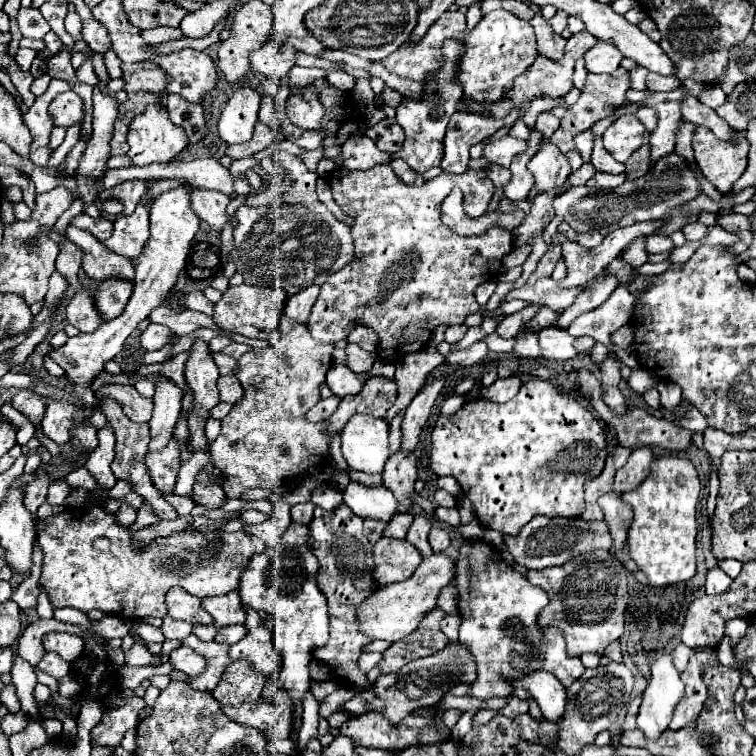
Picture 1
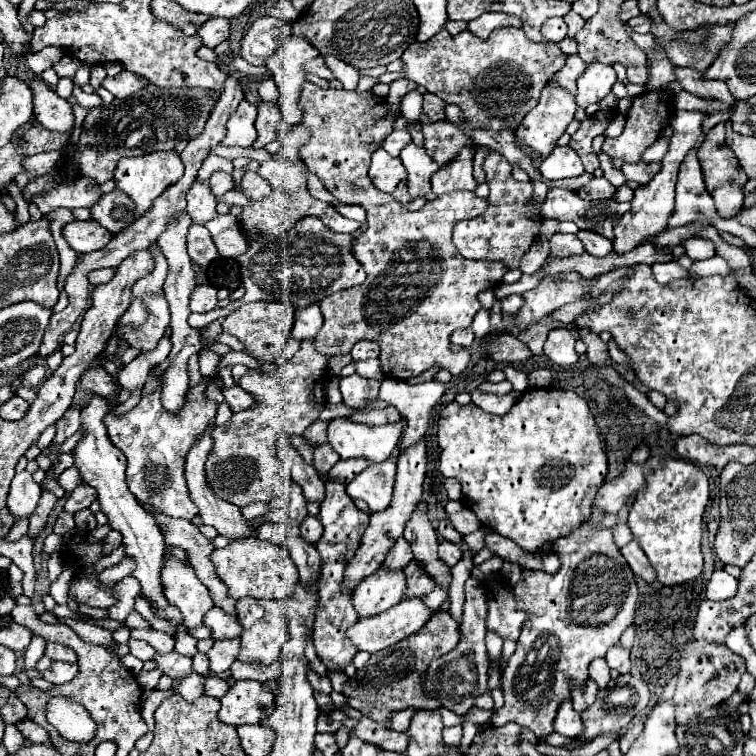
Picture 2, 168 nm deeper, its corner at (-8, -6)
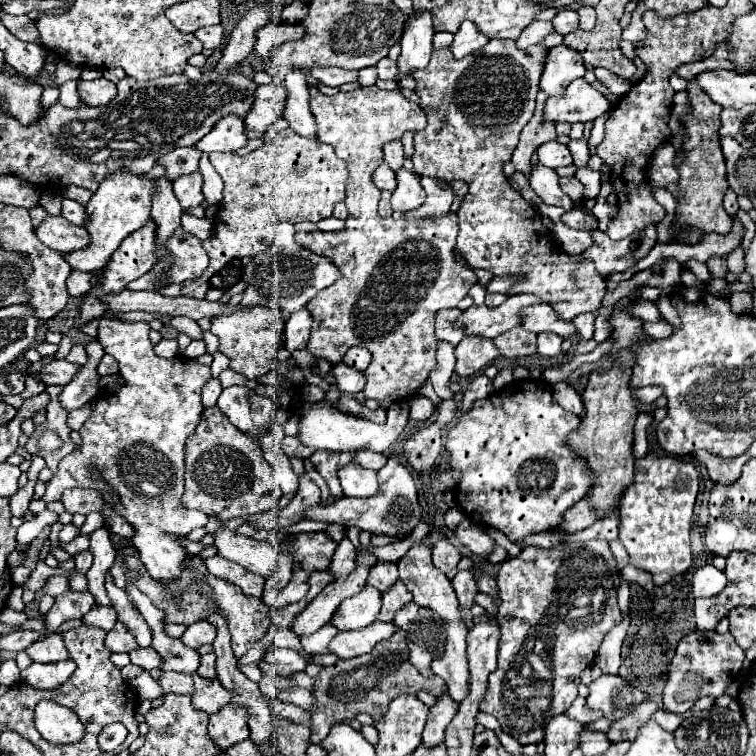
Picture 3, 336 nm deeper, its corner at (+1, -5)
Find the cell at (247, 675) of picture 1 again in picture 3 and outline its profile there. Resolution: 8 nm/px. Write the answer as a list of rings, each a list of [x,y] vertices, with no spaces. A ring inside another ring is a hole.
[[[225,704],[217,714],[209,718],[209,736],[225,752],[231,744],[249,738],[247,718],[249,718],[247,708],[239,704]]]

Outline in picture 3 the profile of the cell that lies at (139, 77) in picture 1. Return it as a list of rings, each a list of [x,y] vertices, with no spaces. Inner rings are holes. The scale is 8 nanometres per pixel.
[[[107,78],[97,80],[79,80],[79,94],[87,106],[103,106],[109,104],[117,96],[117,84]]]

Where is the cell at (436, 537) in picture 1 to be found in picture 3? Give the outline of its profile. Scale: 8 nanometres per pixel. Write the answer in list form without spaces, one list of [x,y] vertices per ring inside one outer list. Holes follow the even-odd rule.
[[[439,540],[433,546],[433,564],[441,570],[441,572],[449,572],[451,568],[455,568],[461,560],[461,552],[457,546],[453,546],[449,540]]]

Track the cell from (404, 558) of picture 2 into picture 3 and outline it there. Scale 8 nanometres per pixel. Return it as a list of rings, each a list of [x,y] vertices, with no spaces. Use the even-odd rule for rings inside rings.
[[[377,562],[369,572],[367,584],[385,592],[385,588],[389,588],[389,584],[393,584],[393,580],[397,580],[397,578],[399,578],[399,574],[397,574],[395,562]]]

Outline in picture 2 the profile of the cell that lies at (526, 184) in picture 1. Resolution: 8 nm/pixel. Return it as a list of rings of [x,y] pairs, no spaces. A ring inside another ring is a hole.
[[[546,85],[538,105],[516,129],[518,145],[528,145],[540,151],[542,157],[548,157],[556,147],[556,139],[574,119],[574,111],[576,101],[570,97],[570,93],[566,93],[566,89],[558,89],[558,85]]]

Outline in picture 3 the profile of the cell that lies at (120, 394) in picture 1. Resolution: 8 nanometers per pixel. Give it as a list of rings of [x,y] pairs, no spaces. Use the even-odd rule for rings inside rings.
[[[51,360],[49,364],[45,364],[37,374],[35,378],[45,382],[45,384],[57,384],[57,386],[67,386],[75,376],[77,372],[81,370],[79,364],[73,364],[69,360]]]

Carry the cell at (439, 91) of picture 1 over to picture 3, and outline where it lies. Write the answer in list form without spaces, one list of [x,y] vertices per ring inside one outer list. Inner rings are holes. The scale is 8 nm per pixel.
[[[399,168],[395,172],[397,188],[391,198],[393,210],[415,210],[425,200],[425,190],[419,182],[419,176],[409,172],[407,168]]]

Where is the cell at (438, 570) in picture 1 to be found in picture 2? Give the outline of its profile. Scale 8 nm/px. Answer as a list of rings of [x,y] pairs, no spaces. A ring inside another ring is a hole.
[[[410,599],[400,601],[392,609],[368,617],[358,619],[346,633],[346,637],[352,641],[352,645],[358,651],[376,653],[380,649],[386,649],[400,639],[410,637],[416,633],[428,619],[432,617],[430,609],[424,605],[422,599]]]

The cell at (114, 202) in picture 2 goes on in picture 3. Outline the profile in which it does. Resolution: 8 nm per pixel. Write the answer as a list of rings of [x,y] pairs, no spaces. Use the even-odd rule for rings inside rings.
[[[65,198],[65,200],[63,200],[63,216],[65,216],[69,222],[77,224],[77,226],[81,226],[81,224],[89,222],[87,208],[85,208],[83,204],[75,202],[75,200],[69,200],[69,198]]]

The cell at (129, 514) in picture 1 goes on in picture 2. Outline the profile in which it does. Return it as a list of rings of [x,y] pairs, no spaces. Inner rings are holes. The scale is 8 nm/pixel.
[[[111,530],[103,540],[102,555],[110,555],[122,541],[122,535],[118,531]]]

